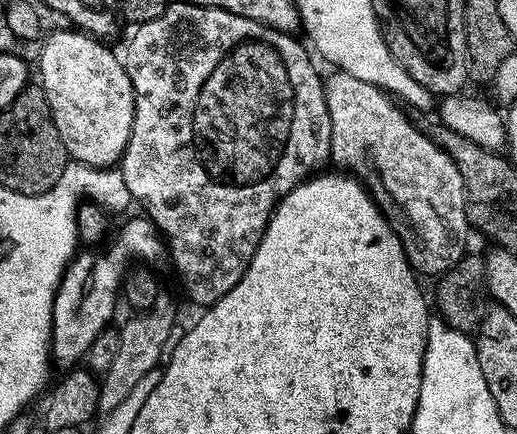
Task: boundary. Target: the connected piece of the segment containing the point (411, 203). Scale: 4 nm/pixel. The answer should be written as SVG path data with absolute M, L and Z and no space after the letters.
M341 70L324 78L327 111L331 115L329 152L338 168L353 174L372 194L393 229L400 237L410 268L418 274L438 276L464 256L467 231L467 202L459 169L442 148L423 130L417 129L405 112L388 94Z

